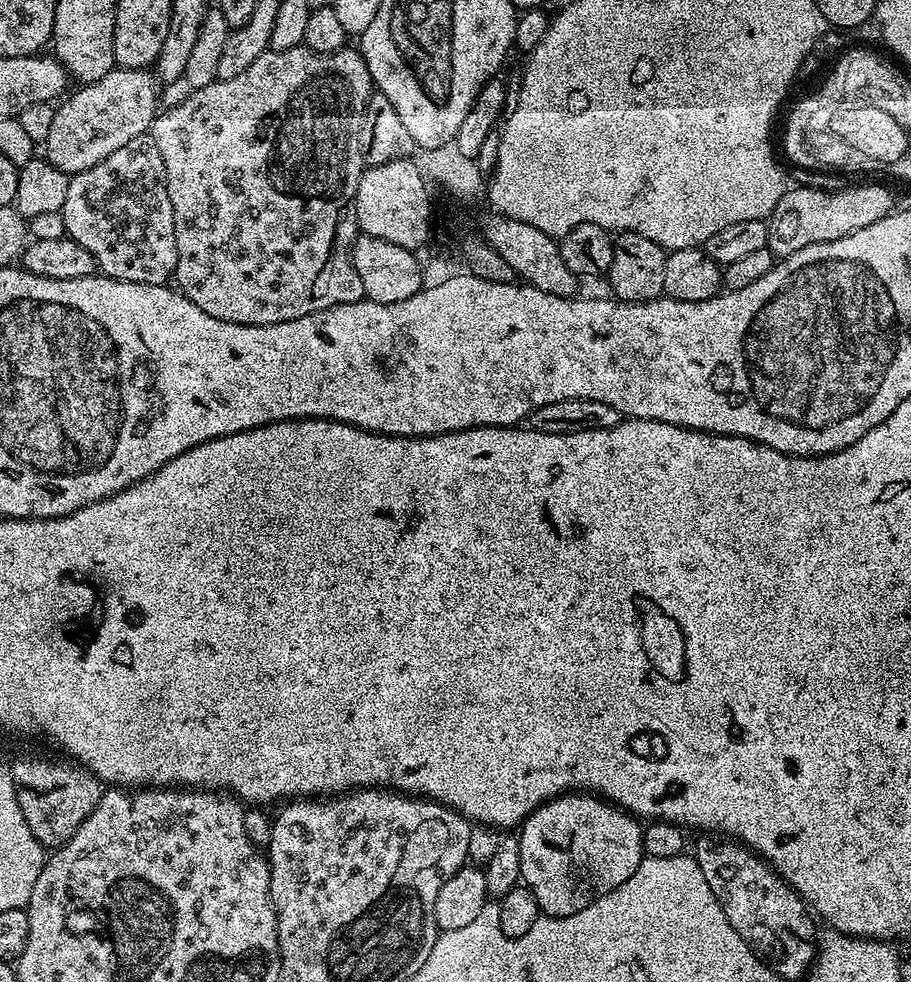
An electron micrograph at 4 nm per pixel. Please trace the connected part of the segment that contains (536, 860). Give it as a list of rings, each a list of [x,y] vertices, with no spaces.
[[[565,794],[556,796],[538,806],[519,825],[522,837],[522,874],[523,887],[538,898],[541,913],[546,916],[569,916],[578,914],[578,910],[586,910],[598,898],[602,898],[610,890],[618,890],[634,870],[638,870],[645,854],[642,850],[642,834],[644,829],[637,817],[627,813],[615,804],[595,794]]]

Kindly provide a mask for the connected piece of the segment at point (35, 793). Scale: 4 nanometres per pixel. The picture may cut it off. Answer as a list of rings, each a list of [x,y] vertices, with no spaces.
[[[24,760],[14,768],[18,777],[17,798],[22,815],[29,823],[34,838],[45,849],[55,850],[63,846],[70,837],[90,818],[102,795],[101,781],[87,768],[72,762],[55,764],[52,760]]]

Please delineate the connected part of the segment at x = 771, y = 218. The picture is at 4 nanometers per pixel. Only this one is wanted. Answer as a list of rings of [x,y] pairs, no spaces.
[[[856,184],[853,188],[840,188],[837,192],[827,192],[824,188],[789,187],[780,195],[774,210],[767,217],[767,249],[773,257],[783,258],[798,250],[806,250],[806,246],[830,242],[842,238],[846,234],[854,234],[854,230],[862,230],[866,226],[886,218],[893,211],[892,192],[884,184]]]

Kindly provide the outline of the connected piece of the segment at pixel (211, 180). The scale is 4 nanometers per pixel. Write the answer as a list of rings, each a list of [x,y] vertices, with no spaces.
[[[301,46],[281,52],[263,52],[242,74],[225,80],[216,79],[210,86],[197,88],[182,102],[182,106],[165,108],[153,120],[150,134],[162,153],[162,166],[166,166],[166,186],[170,194],[170,206],[174,206],[174,238],[178,242],[178,266],[174,284],[194,306],[206,310],[222,322],[235,324],[281,324],[318,310],[326,310],[343,304],[353,304],[365,299],[362,278],[352,265],[353,233],[336,232],[344,211],[349,211],[355,201],[358,182],[366,167],[362,143],[362,121],[366,116],[368,100],[374,85],[364,56],[355,47],[345,46],[337,52],[315,52]]]

